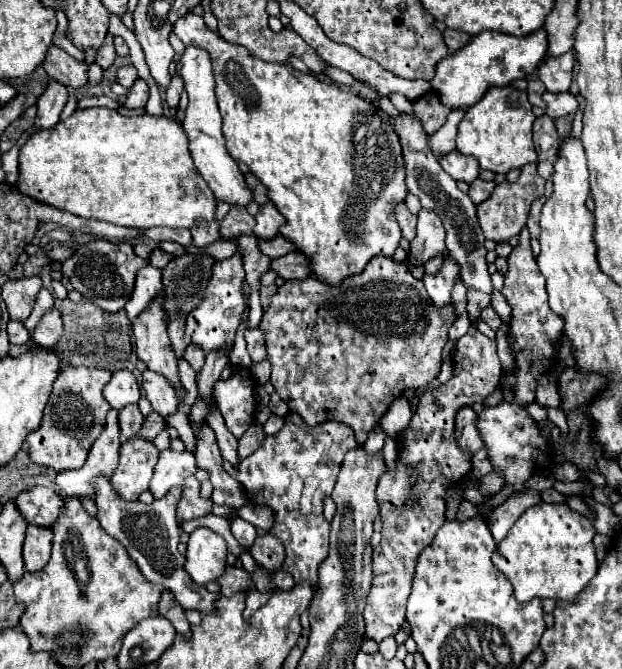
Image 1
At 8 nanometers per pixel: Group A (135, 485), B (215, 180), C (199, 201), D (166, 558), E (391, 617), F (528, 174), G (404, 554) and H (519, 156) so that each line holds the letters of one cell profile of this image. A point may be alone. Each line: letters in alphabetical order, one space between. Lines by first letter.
A
B
C
D
E G
F
H

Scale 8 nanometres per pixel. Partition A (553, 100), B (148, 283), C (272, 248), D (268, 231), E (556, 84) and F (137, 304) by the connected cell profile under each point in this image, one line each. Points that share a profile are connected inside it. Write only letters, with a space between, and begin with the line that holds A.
A
B F
C
D
E

